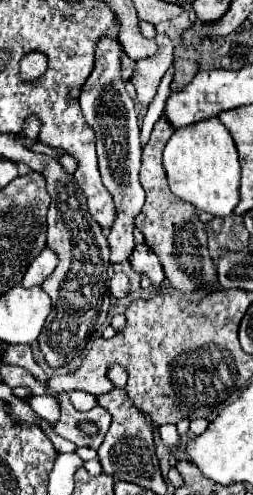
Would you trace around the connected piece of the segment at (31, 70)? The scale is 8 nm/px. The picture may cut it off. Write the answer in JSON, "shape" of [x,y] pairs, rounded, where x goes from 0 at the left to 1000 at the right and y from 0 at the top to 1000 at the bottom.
{"shape":[[[123,103],[107,107],[107,115],[83,119],[75,127],[75,156],[91,164],[123,164],[146,160],[154,152],[170,152],[186,143],[186,115],[162,103]]]}

